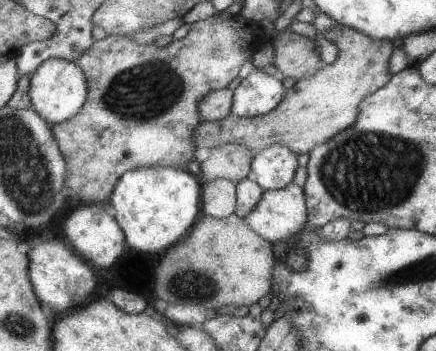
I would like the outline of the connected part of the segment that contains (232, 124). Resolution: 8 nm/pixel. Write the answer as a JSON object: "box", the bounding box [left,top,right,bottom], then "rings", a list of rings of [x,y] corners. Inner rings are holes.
{"box":[195,24,398,154],"rings":[[[337,24],[331,32],[322,32],[321,36],[327,36],[331,42],[335,42],[338,47],[337,58],[321,70],[318,70],[313,76],[298,80],[288,90],[287,98],[275,110],[263,116],[239,117],[229,114],[227,118],[217,121],[202,121],[198,129],[195,130],[195,148],[206,147],[210,150],[218,149],[219,146],[226,144],[244,144],[256,152],[267,148],[275,143],[288,146],[295,154],[307,154],[315,149],[317,145],[331,140],[335,134],[351,128],[361,114],[361,102],[370,94],[383,88],[392,79],[394,73],[389,70],[389,60],[393,50],[398,46],[394,40],[379,40],[371,38],[369,34],[363,34],[361,30],[355,30],[350,26]]]}

